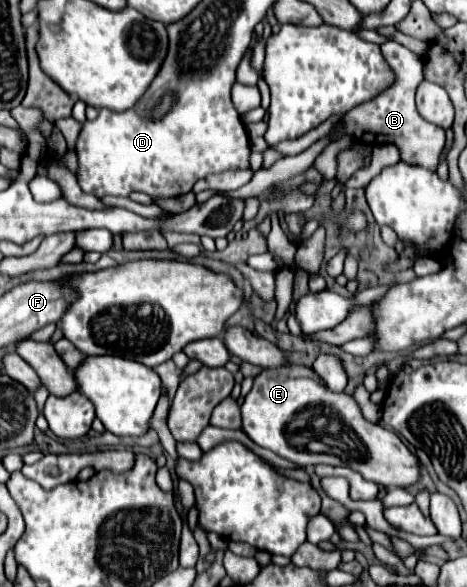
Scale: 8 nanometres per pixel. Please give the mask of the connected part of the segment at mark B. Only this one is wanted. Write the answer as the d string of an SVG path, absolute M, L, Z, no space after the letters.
M387 41L381 45L381 53L391 69L397 73L397 83L351 111L347 111L331 129L331 141L337 141L345 135L353 137L359 143L367 145L395 145L399 149L399 157L405 163L427 167L429 171L437 171L439 155L445 147L445 131L433 123L427 123L415 109L415 89L423 81L423 59L411 53L407 47Z

